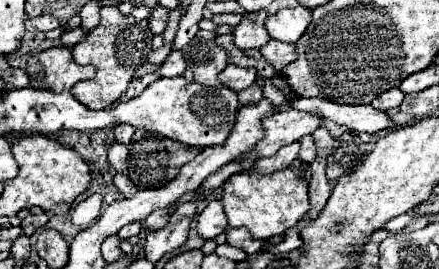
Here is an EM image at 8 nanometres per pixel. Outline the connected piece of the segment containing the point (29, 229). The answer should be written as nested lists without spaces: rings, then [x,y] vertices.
[[[42,213],[42,215],[28,215],[28,217],[22,219],[20,227],[22,227],[24,235],[30,237],[30,235],[34,235],[38,229],[42,229],[48,221],[50,221],[50,215],[46,215],[46,213]]]

